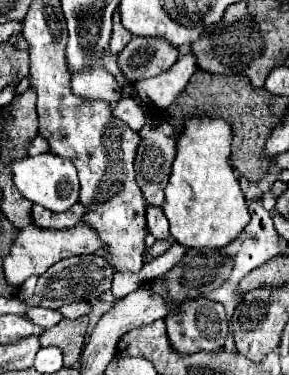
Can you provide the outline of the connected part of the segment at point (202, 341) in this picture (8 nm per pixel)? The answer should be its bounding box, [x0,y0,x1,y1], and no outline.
[165,297,229,355]

